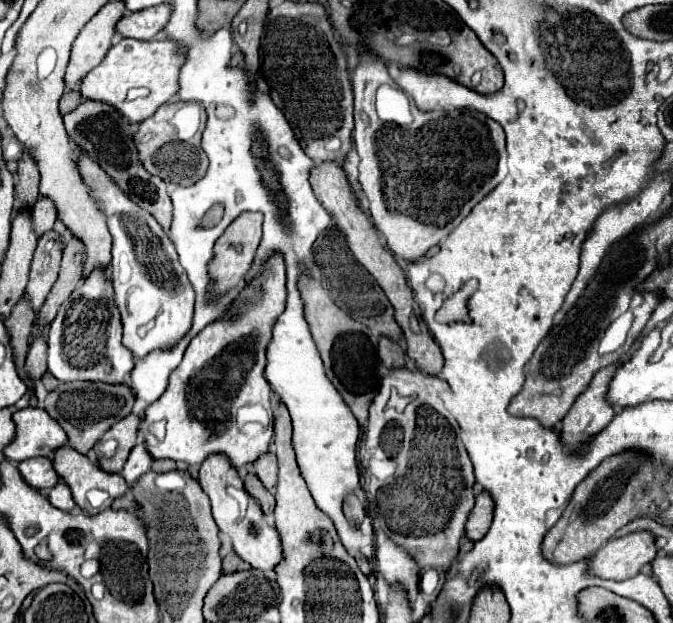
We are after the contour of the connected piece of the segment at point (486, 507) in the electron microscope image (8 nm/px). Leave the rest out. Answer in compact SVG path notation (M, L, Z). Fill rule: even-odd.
M481 492L475 500L473 510L469 512L467 524L465 524L465 538L477 542L485 532L489 530L489 524L493 522L493 498L487 492Z

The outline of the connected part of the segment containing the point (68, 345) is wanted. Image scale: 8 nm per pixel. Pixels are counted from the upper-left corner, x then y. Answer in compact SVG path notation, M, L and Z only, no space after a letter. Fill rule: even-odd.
M93 272L61 306L47 334L47 372L61 382L89 380L125 384L133 370L133 354L121 344L121 320L113 304L113 290L103 272Z

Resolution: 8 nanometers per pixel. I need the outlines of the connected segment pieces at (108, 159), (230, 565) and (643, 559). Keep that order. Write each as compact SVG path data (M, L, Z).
M93 100L81 102L73 112L63 116L67 136L73 144L77 144L93 162L97 162L109 176L111 180L127 194L129 200L133 200L137 206L147 210L165 232L171 228L171 218L173 218L173 206L171 198L167 196L165 182L157 176L149 176L145 168L141 168L141 162L137 160L137 150L133 148L133 140L129 134L129 124L109 108L109 104L97 104Z
M227 554L223 558L223 574L237 572L237 570L245 570L245 568L249 568L249 564L245 560L241 560L237 554Z
M633 532L629 536L609 540L603 548L599 548L589 558L587 572L591 576L621 582L639 574L653 556L657 556L653 536L649 536L649 532Z

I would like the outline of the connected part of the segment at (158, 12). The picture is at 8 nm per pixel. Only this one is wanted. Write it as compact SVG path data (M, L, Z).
M159 4L153 8L145 8L141 12L125 14L117 26L115 32L121 34L123 38L135 38L135 40L153 40L167 24L169 20L169 10L171 4Z

